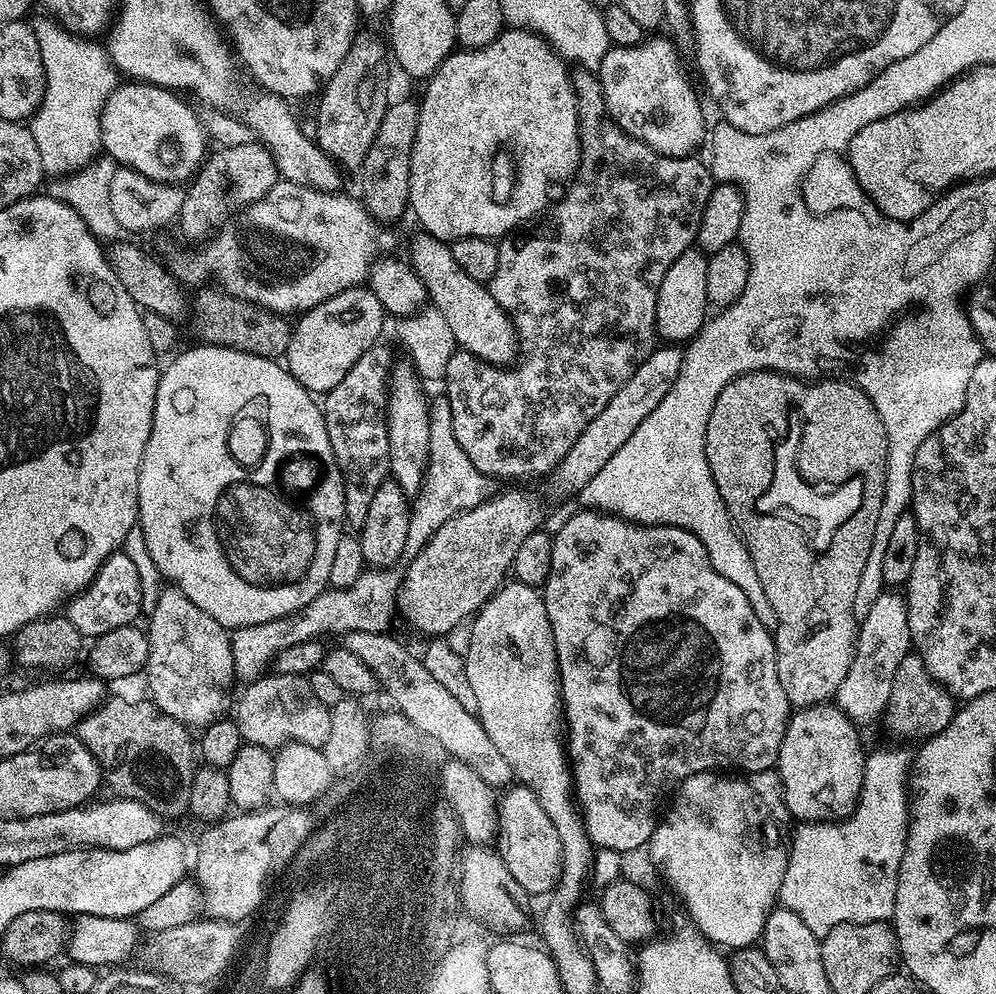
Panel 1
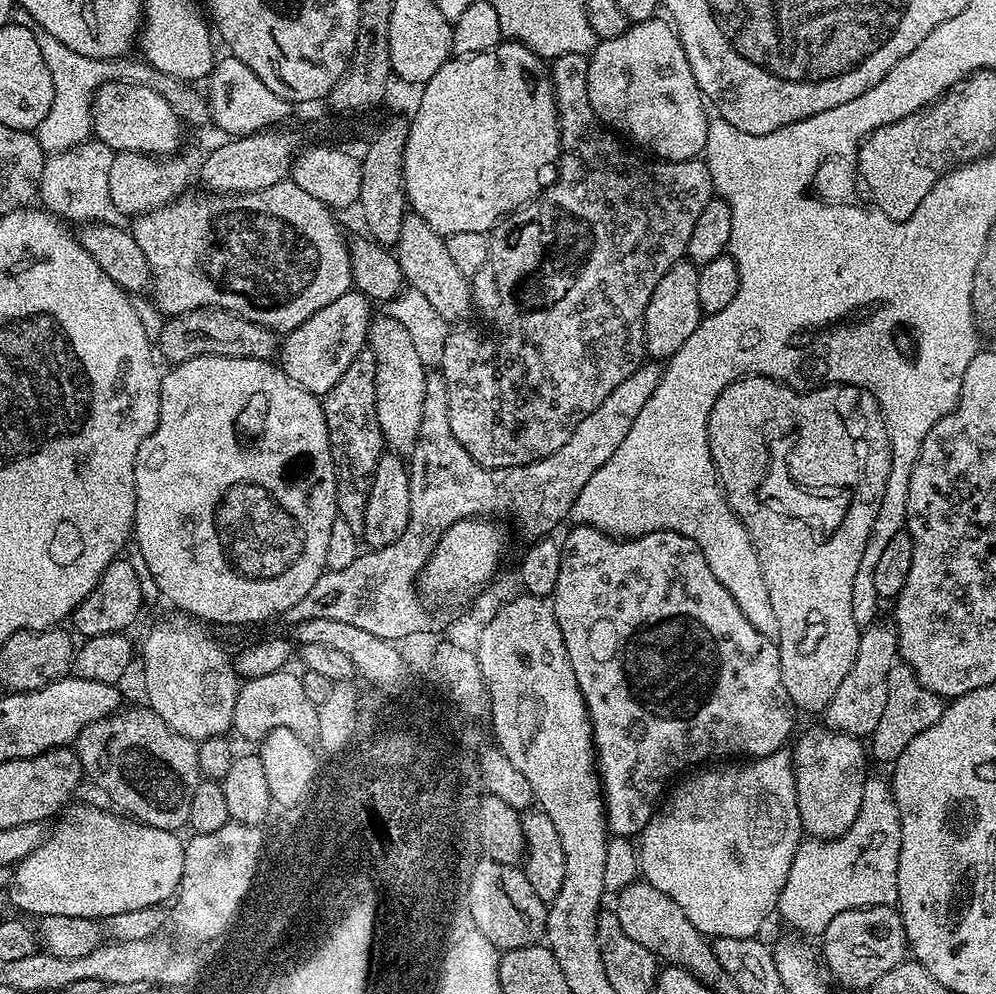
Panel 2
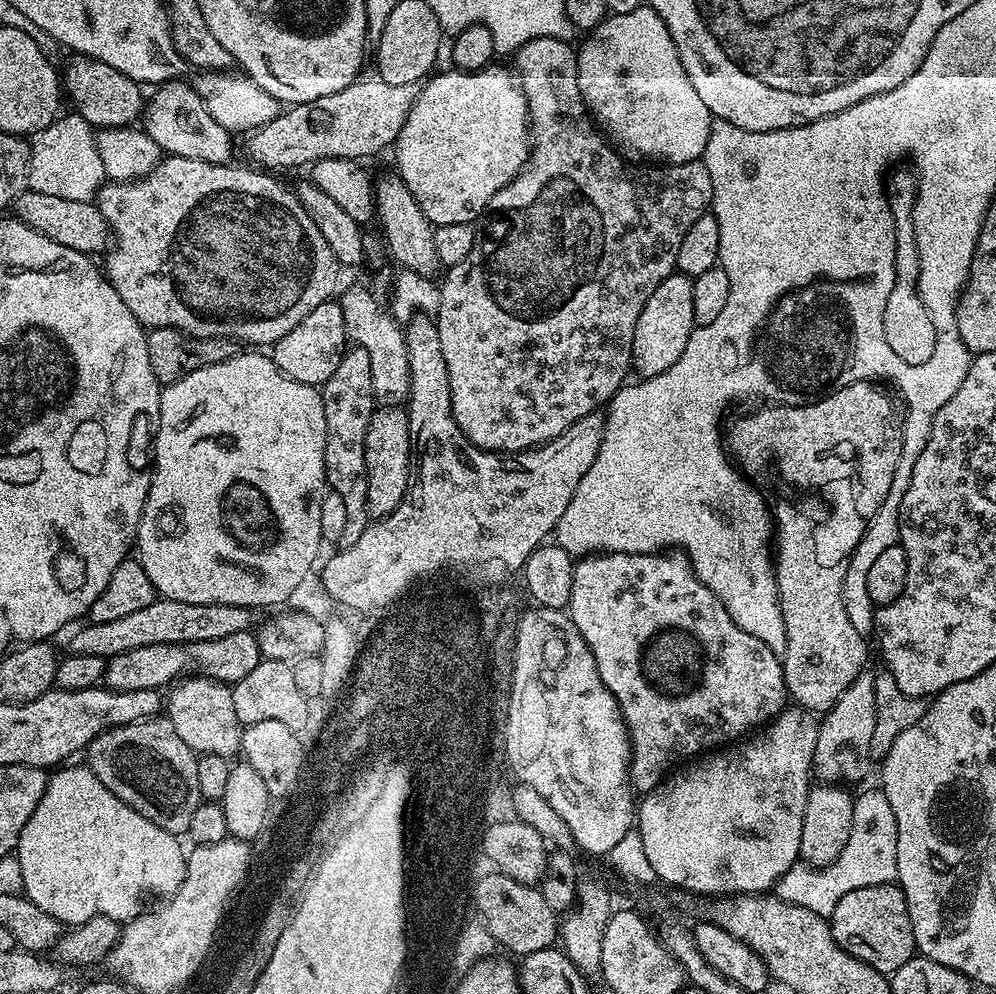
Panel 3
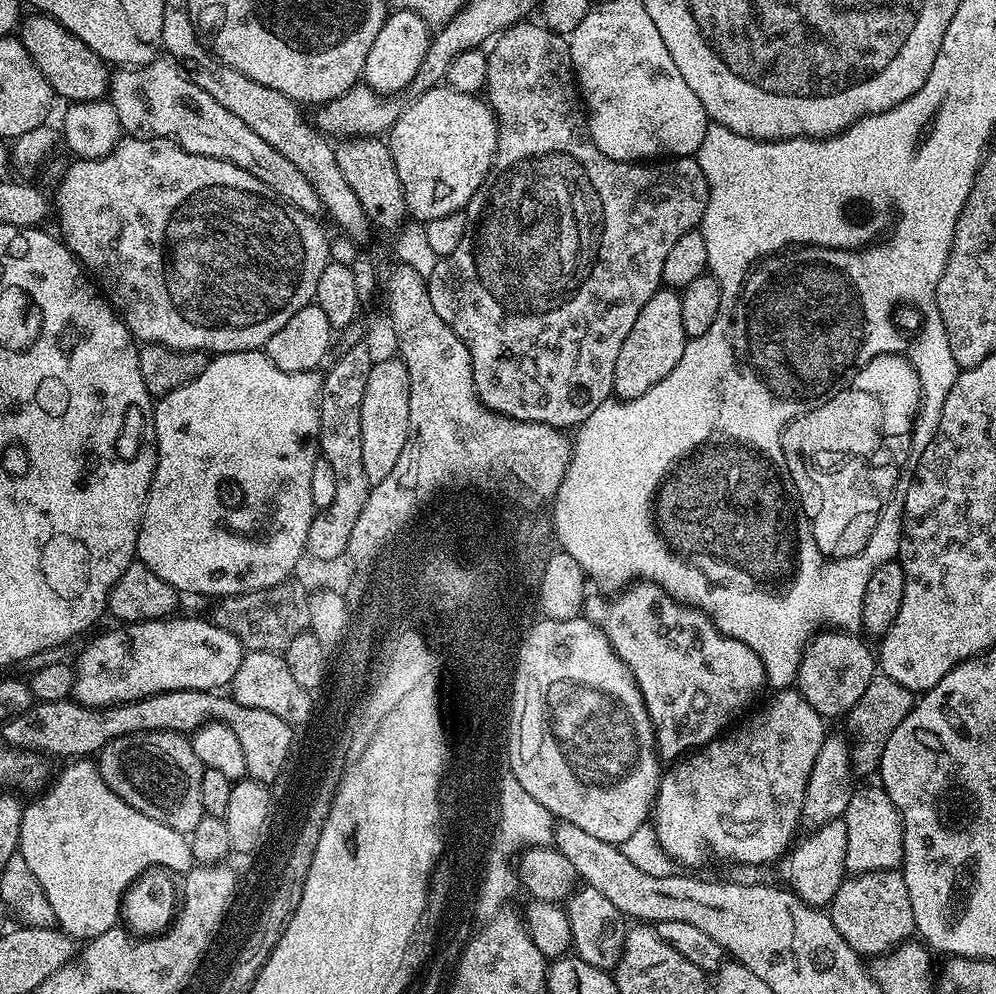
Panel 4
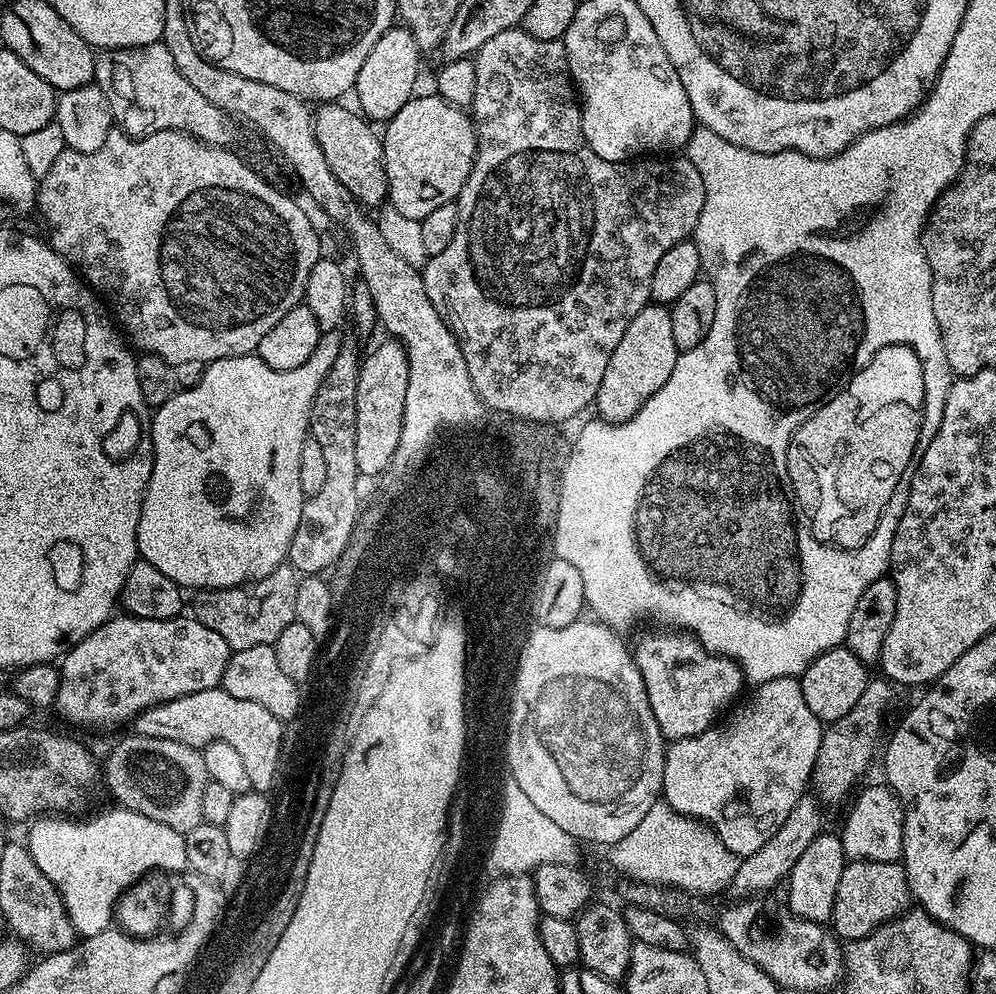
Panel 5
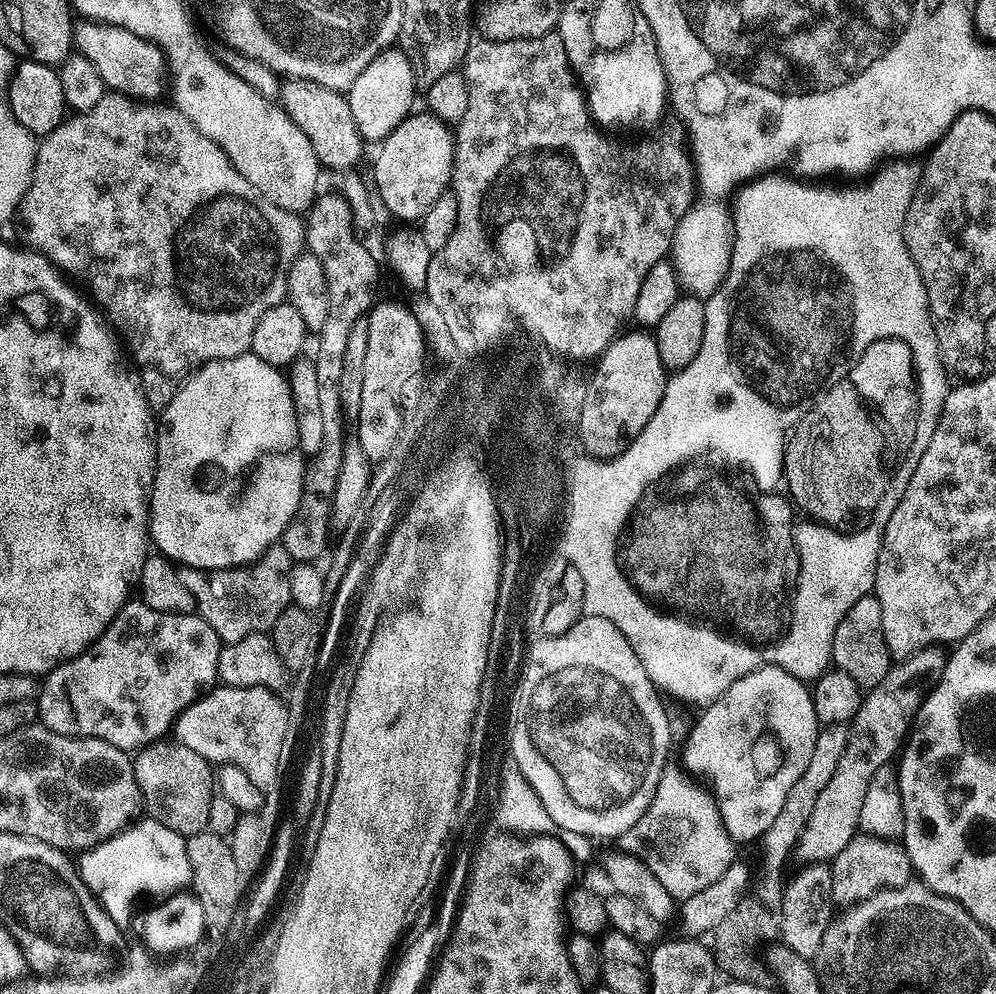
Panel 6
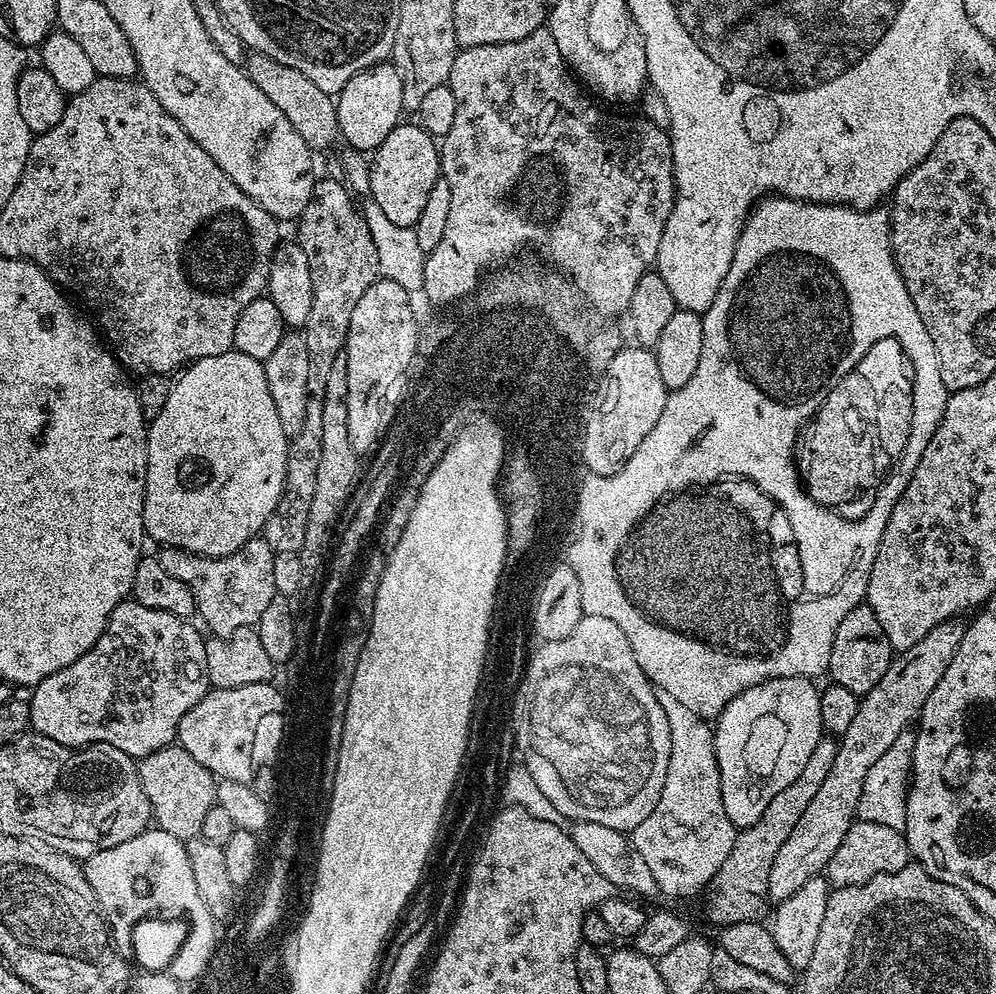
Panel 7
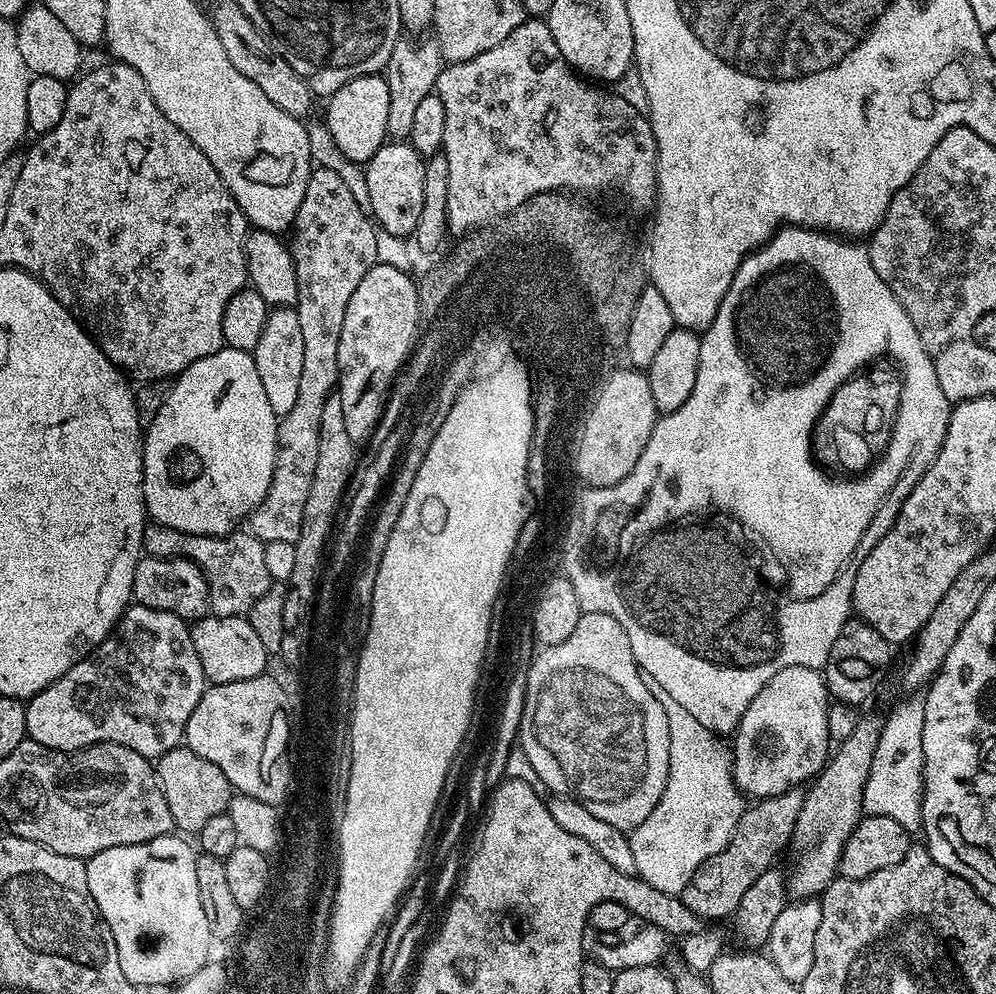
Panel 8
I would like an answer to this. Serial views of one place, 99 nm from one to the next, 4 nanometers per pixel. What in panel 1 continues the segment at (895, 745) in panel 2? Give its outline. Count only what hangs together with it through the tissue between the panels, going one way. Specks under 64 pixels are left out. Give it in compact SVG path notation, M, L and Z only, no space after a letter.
M915 650L908 652L894 674L894 686L890 690L890 702L886 709L889 726L902 736L927 738L950 726L957 707L952 693L934 679L920 653Z

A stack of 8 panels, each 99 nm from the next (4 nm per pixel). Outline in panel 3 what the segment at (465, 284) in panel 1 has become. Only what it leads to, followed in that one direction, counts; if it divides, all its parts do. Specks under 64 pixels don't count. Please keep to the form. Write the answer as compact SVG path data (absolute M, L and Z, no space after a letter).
M391 175L385 180L377 179L374 184L375 217L378 219L378 224L380 220L379 231L387 244L387 255L393 261L396 259L401 269L414 271L415 274L427 278L435 277L435 272L439 273L442 266L434 250L434 234L432 233L434 226L426 218L426 214L422 214L418 202L414 202L414 194L410 194L406 182L402 182L399 175Z

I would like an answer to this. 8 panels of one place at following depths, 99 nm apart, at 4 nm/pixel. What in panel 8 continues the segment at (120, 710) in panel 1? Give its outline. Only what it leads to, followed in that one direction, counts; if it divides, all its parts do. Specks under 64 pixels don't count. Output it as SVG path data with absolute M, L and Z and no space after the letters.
M181 746L158 757L154 767L162 794L166 794L166 806L170 806L172 823L181 833L199 834L202 826L206 826L207 820L214 818L214 814L227 812L234 789L226 774L222 774L214 762L206 762L206 758L194 754L194 750Z

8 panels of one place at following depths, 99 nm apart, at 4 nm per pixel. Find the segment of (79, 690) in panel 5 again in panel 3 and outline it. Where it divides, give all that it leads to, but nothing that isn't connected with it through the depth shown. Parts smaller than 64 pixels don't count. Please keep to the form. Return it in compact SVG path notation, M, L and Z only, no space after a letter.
M252 630L213 641L138 646L136 649L118 653L107 661L103 683L115 692L163 689L189 674L199 674L231 686L246 678L246 674L250 674L250 670L254 670L261 659L260 644L256 641L256 632Z

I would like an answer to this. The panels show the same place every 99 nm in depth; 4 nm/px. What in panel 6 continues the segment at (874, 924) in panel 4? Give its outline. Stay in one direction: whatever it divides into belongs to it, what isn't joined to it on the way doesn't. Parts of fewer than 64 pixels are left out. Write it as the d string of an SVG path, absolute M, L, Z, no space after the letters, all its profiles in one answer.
M858 834L853 838L850 846L844 847L842 854L838 854L831 860L830 867L834 878L832 903L844 910L888 888L906 886L914 876L912 863L903 843L863 834Z

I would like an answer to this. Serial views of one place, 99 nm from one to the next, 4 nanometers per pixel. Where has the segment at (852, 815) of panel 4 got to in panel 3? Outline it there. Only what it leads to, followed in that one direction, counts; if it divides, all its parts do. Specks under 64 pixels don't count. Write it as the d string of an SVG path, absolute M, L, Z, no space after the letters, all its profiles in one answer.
M883 790L864 792L854 800L854 818L850 830L850 842L846 850L823 866L805 866L798 862L781 878L778 895L781 900L802 906L814 914L831 917L838 898L850 894L850 890L862 890L862 886L891 884L898 874L898 826L890 802L886 802Z

